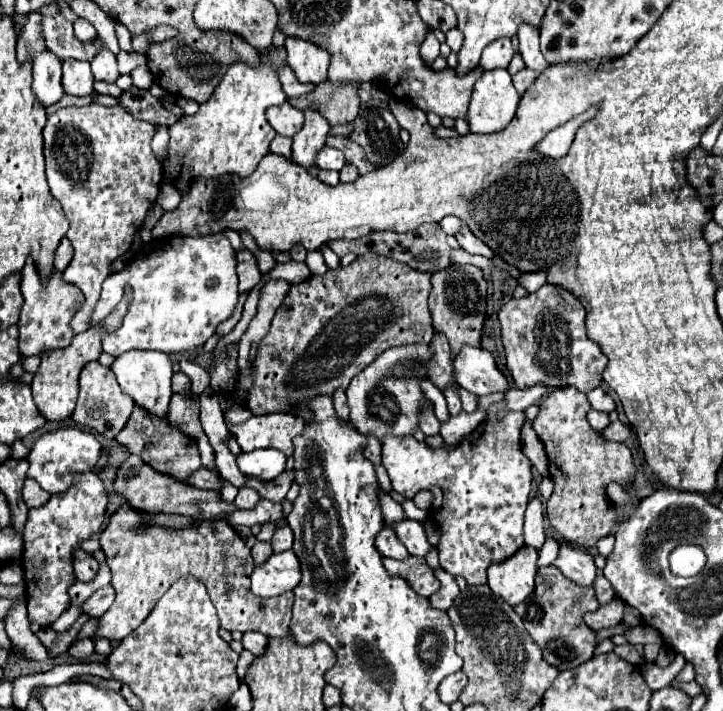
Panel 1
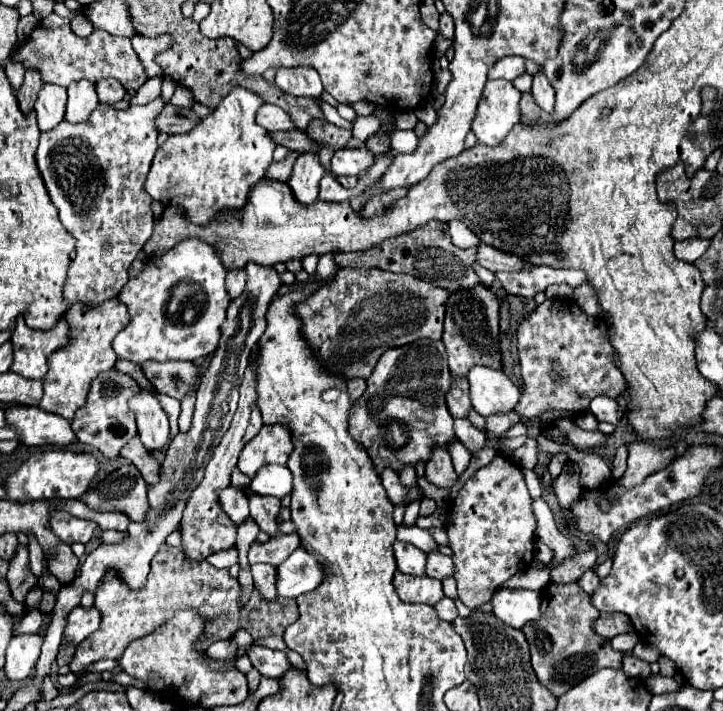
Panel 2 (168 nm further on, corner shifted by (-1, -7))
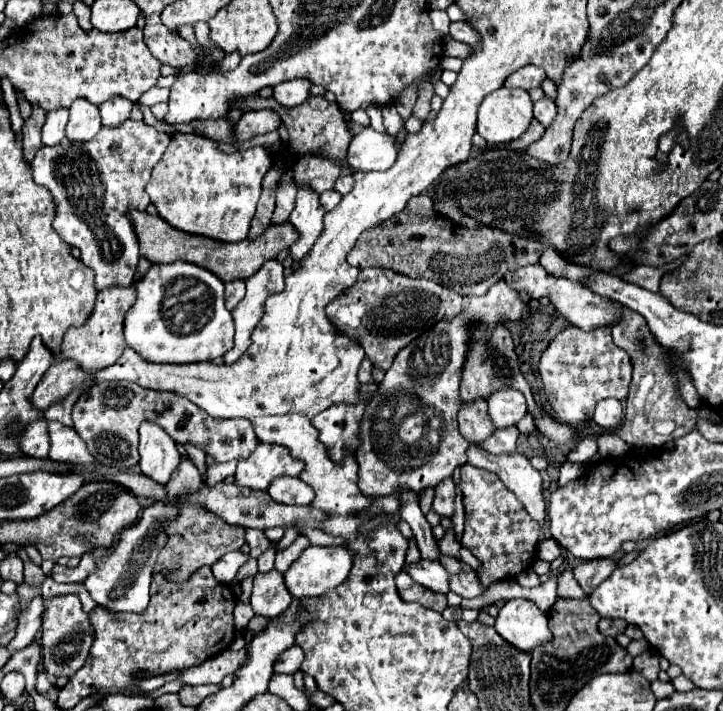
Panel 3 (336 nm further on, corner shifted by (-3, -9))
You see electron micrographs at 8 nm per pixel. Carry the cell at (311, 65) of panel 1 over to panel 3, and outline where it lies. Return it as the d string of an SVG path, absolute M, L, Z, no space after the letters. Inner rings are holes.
M305 79L285 81L273 87L273 99L283 107L295 107L309 97L309 89L311 89L311 83L307 83Z

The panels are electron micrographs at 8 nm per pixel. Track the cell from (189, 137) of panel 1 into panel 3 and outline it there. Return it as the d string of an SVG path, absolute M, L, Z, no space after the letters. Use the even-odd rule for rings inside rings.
M179 133L155 165L147 193L159 217L171 227L223 243L237 243L249 233L249 223L261 195L261 179L267 169L269 153L263 147L225 155L213 139Z

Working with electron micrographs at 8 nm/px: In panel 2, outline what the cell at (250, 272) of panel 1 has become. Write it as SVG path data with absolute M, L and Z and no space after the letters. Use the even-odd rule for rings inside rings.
M231 269L227 273L227 291L231 291L231 297L235 299L237 295L241 295L243 287L245 287L245 279L247 279L247 273L245 269Z

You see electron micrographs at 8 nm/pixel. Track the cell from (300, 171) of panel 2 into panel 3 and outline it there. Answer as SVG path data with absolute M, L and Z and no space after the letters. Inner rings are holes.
M299 189L295 209L289 217L291 225L299 233L299 239L291 245L291 257L295 261L301 261L301 257L309 253L313 243L321 235L323 215L325 215L325 209L321 207L317 193L313 193L311 189Z

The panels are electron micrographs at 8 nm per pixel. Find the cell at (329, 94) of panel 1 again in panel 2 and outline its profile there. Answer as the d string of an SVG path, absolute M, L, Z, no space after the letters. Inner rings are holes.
M313 119L307 127L307 135L319 143L323 143L323 147L317 151L317 155L321 155L323 159L323 167L327 169L327 163L331 161L331 155L337 149L347 147L349 139L351 139L351 129L343 129L337 127L325 119Z

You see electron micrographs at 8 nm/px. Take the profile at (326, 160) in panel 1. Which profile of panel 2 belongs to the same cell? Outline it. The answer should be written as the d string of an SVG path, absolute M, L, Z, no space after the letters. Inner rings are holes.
M345 147L335 151L331 157L331 173L339 175L361 175L365 169L373 165L375 155L365 147Z

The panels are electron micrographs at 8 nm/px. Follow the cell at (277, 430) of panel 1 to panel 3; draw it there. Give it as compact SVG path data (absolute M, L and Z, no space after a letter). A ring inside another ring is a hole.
M259 443L259 447L253 451L253 457L249 461L239 461L235 471L235 485L249 487L255 491L267 491L271 481L289 475L299 477L305 463L301 459L291 457L289 449L281 445L265 445Z

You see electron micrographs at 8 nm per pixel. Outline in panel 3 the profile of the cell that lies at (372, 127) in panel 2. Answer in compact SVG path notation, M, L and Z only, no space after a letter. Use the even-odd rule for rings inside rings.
M387 105L383 107L383 121L385 121L385 129L389 135L399 135L405 127L405 121L401 119L401 115L397 113L397 109L393 105Z

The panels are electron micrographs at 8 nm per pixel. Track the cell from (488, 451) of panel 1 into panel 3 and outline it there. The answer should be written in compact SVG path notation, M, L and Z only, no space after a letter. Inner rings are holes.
M469 463L461 467L459 487L465 505L465 533L461 543L481 561L479 573L485 587L513 579L517 573L529 569L535 559L541 527L529 517L521 501L509 489L505 489L505 485L501 485L501 479L495 473L477 469Z

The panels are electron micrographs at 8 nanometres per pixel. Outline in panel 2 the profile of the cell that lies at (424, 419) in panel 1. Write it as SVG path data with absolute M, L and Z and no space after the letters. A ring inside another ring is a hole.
M435 445L431 451L431 459L425 467L425 475L429 483L437 487L451 487L457 481L457 473L451 463L451 455L443 445Z

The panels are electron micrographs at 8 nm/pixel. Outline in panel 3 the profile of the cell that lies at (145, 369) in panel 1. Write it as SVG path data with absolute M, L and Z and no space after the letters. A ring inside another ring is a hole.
M145 421L141 425L139 437L141 473L161 485L167 485L171 481L173 471L177 471L181 463L181 455L177 451L175 441L159 425L153 425L151 421Z

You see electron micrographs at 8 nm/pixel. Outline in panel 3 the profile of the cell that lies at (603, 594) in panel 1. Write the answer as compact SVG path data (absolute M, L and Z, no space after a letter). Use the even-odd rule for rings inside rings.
M593 559L593 561L579 563L573 569L573 575L577 577L585 593L591 595L615 569L617 569L617 563L613 559Z

